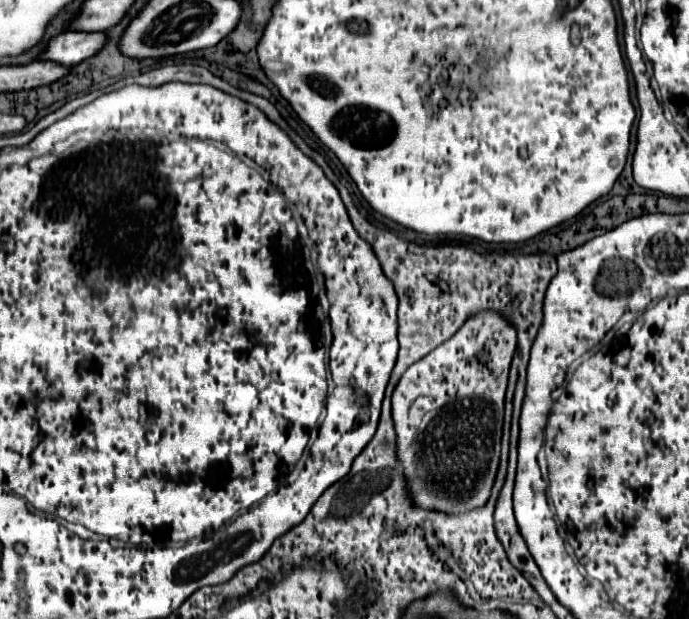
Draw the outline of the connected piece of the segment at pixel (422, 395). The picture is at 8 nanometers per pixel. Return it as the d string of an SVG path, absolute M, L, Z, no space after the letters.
M481 312L481 316L473 316L473 320L465 322L453 340L441 344L431 354L409 366L395 386L393 420L397 428L397 452L401 452L405 474L409 476L413 500L423 508L465 512L485 504L489 498L499 466L503 398L515 348L517 336L513 326L507 320L501 320L497 312Z

